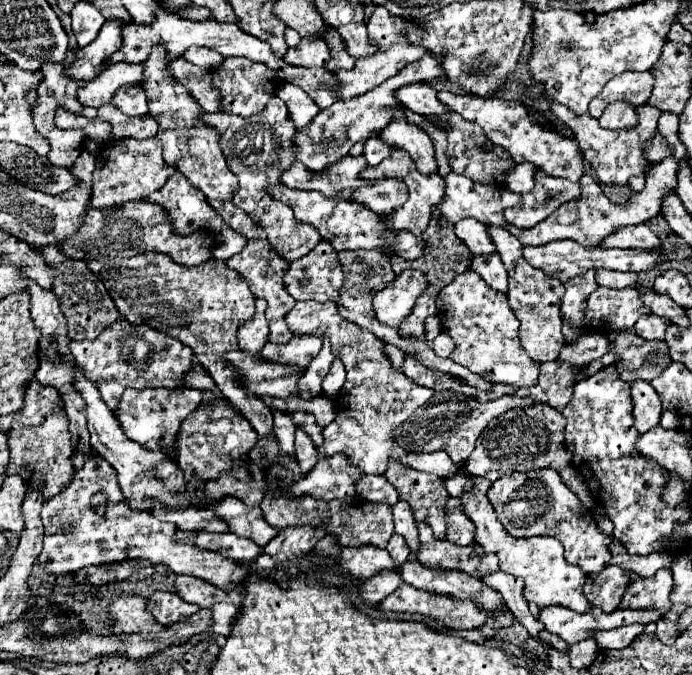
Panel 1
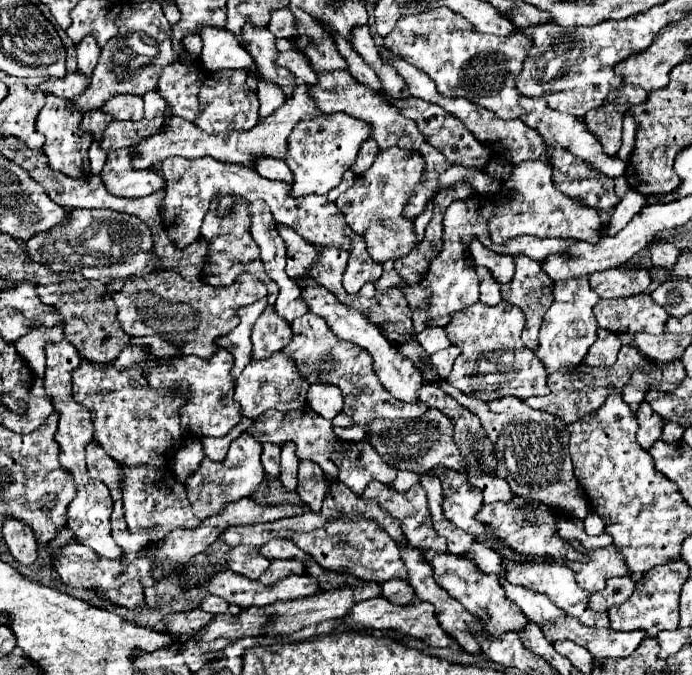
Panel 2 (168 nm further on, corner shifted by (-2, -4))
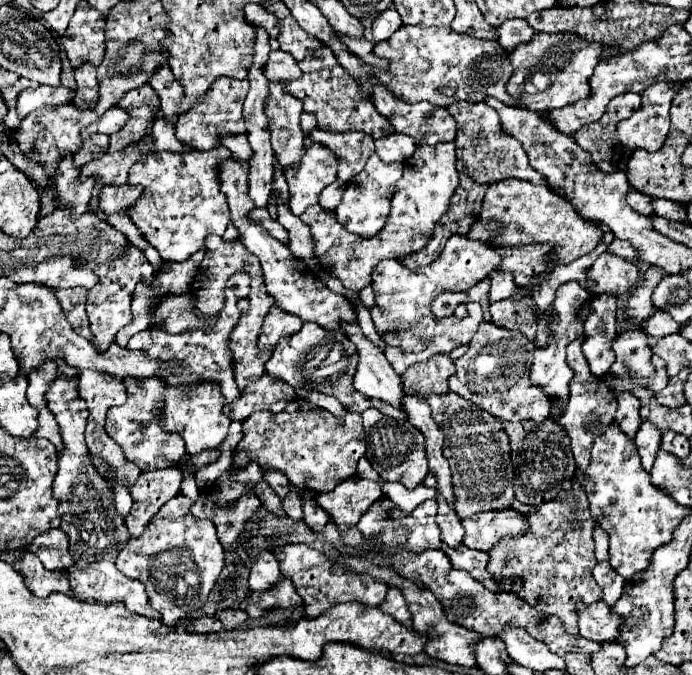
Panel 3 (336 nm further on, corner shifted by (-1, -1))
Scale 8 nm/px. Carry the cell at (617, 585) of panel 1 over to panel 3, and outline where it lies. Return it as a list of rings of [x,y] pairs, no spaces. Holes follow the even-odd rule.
[[[598,562],[596,568],[592,570],[592,576],[604,592],[604,602],[614,606],[616,600],[622,596],[624,578],[620,578],[620,574],[616,574],[616,570],[612,570],[612,566],[608,562]]]

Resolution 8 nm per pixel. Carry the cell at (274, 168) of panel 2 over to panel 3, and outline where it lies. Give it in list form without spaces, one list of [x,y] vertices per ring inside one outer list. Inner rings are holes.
[[[222,132],[220,134],[220,144],[230,150],[232,158],[240,158],[242,162],[248,162],[248,158],[252,156],[252,148],[248,144],[246,134],[234,134],[232,136],[230,132]]]

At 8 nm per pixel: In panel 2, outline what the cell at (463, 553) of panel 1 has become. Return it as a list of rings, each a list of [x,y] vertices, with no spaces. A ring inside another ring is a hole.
[[[427,551],[425,559],[429,561],[429,565],[435,571],[435,581],[451,597],[455,597],[467,611],[471,611],[473,615],[479,615],[481,619],[485,619],[487,621],[487,629],[493,635],[499,635],[499,633],[505,633],[505,631],[519,631],[527,623],[527,619],[521,613],[521,609],[517,609],[517,605],[513,601],[507,601],[505,589],[501,585],[501,577],[497,573],[479,571],[475,561],[471,561],[469,557],[463,557],[463,555]]]

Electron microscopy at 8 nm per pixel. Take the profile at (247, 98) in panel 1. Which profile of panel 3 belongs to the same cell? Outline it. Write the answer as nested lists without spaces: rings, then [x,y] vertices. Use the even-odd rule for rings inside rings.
[[[218,78],[212,84],[212,90],[206,94],[202,102],[196,102],[184,118],[176,124],[176,138],[184,144],[190,146],[192,150],[204,152],[220,146],[218,134],[222,130],[228,130],[232,134],[244,134],[244,116],[242,116],[242,104],[248,94],[248,82],[246,80],[232,80],[232,78]]]

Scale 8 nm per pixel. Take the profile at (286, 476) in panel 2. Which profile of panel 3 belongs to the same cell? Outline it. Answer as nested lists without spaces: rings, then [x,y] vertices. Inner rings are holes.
[[[292,490],[292,494],[288,494],[288,498],[282,500],[282,506],[284,506],[286,516],[290,516],[294,522],[302,520],[302,500],[296,490]]]

